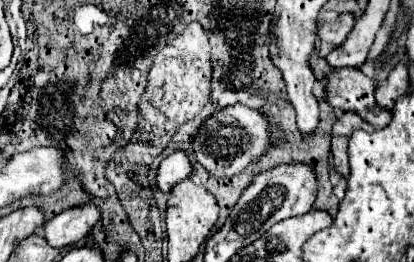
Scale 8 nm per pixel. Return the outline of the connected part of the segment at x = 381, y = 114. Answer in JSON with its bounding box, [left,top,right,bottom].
[310,52,392,128]

